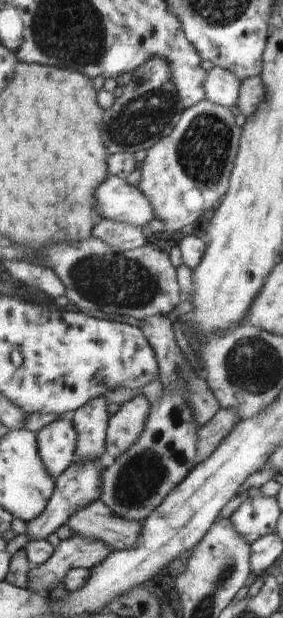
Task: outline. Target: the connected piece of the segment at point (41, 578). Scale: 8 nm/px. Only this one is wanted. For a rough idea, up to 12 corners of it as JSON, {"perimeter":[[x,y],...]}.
{"perimeter":[[79,534],[28,572],[44,598],[69,570],[98,566],[113,550]]}

